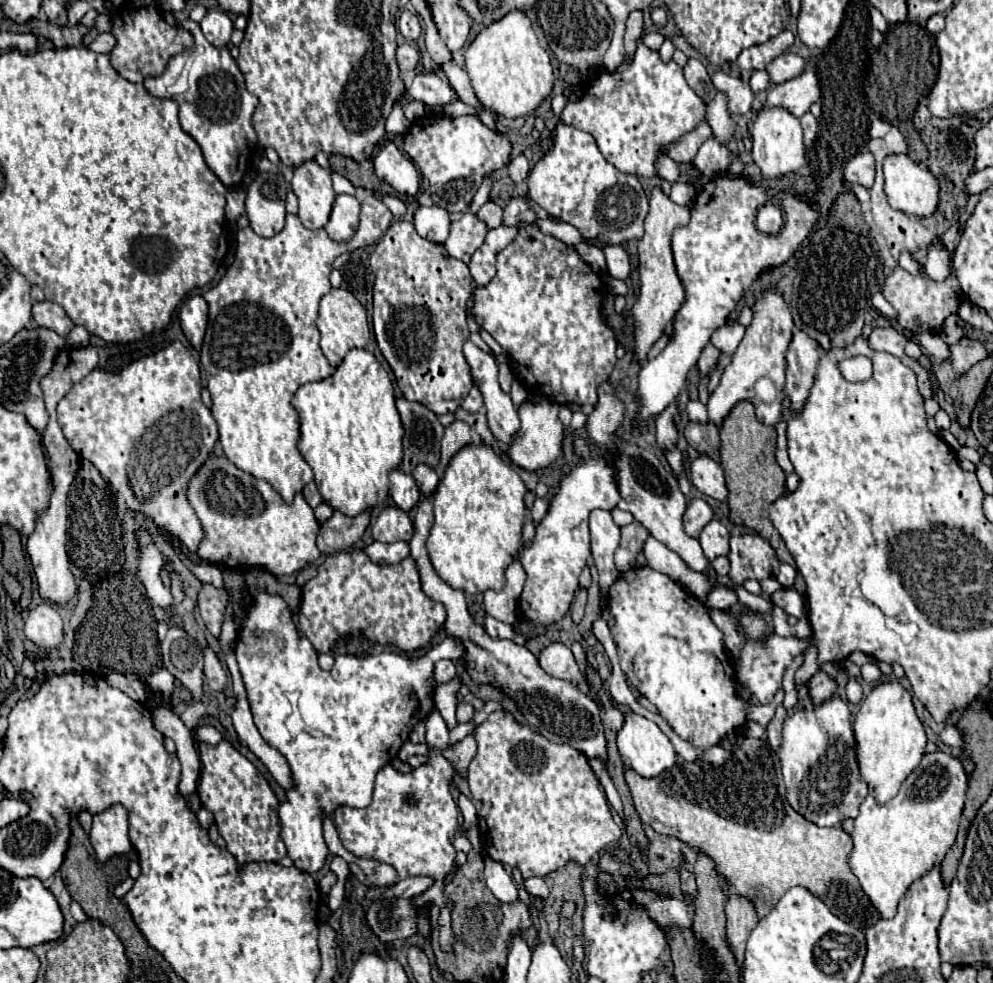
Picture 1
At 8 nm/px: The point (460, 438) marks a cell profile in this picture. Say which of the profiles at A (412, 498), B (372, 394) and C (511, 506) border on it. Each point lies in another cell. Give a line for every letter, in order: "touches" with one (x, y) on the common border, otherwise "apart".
A: apart
B: apart
C: touches (457, 451)

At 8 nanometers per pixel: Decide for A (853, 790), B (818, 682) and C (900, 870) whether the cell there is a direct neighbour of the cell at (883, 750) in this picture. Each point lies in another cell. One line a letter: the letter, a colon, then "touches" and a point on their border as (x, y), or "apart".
A: touches (856, 756)
B: apart
C: touches (899, 788)

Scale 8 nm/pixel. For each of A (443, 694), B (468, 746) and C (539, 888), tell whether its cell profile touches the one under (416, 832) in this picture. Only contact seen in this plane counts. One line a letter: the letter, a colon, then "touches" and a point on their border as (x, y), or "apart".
A: touches (442, 717)
B: touches (446, 759)
C: apart

